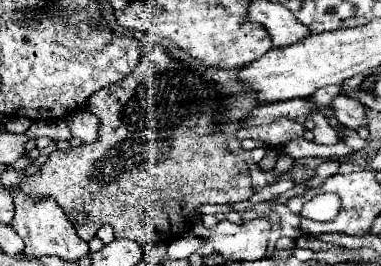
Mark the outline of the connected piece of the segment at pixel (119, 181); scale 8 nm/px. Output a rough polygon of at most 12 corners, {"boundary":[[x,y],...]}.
{"boundary":[[154,47],[22,189],[142,247],[248,201],[216,89]]}

